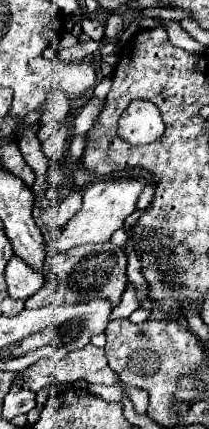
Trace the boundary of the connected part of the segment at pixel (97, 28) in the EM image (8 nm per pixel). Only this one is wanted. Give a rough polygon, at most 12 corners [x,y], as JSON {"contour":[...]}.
{"contour":[[82,17],[83,33],[93,41],[103,39],[105,25]]}

